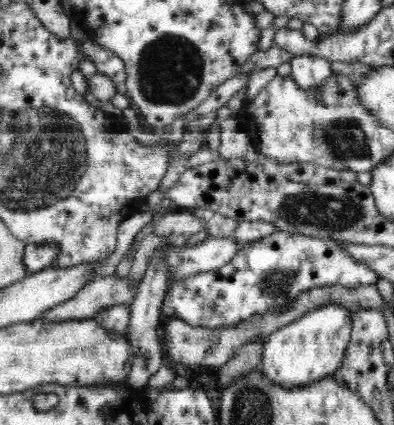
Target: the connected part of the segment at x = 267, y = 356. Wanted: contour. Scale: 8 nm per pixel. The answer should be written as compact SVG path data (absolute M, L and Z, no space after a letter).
M328 304L315 307L300 319L277 329L265 337L264 351L259 364L264 378L274 382L284 390L310 386L322 378L334 375L345 358L345 351L350 343L352 316L350 310L340 304Z

